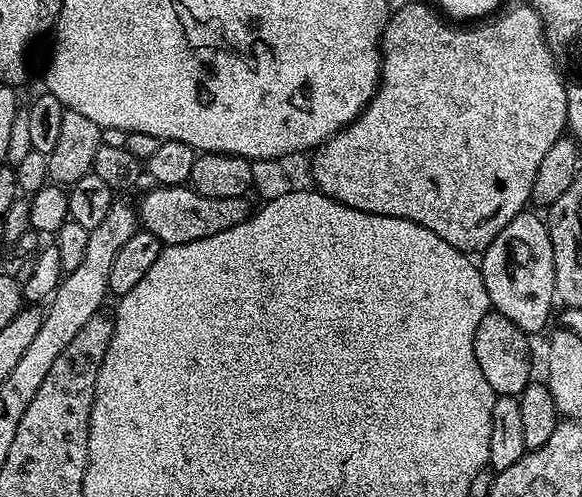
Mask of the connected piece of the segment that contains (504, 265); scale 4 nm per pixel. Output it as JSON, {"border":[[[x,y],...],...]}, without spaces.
{"border":[[[531,212],[514,216],[482,251],[481,258],[484,259],[479,259],[478,265],[486,284],[489,307],[512,320],[528,336],[534,336],[547,324],[556,298],[554,248],[547,221]]]}

